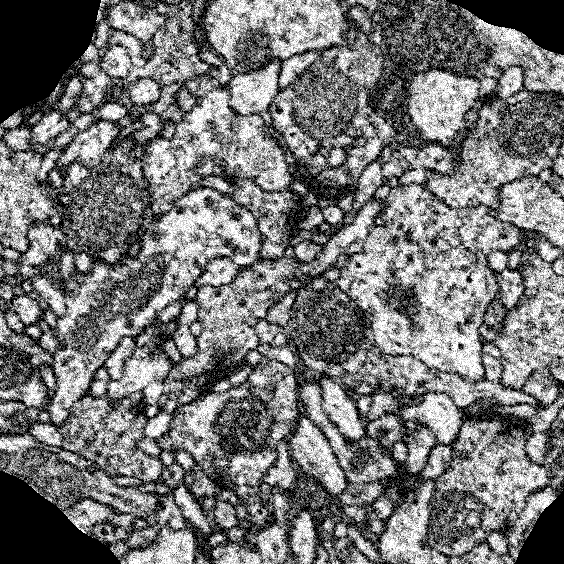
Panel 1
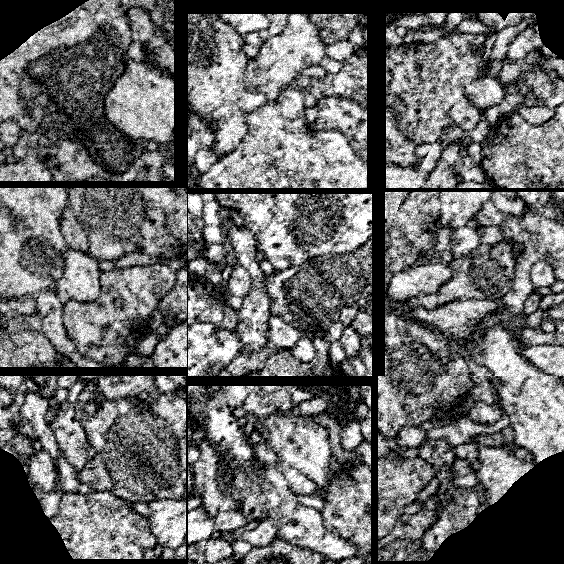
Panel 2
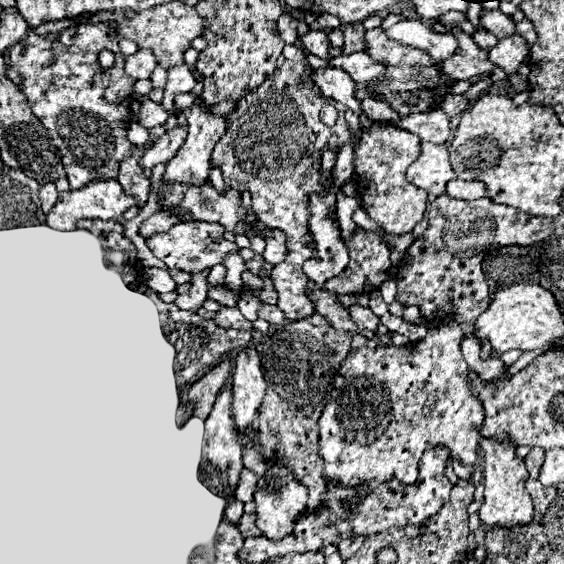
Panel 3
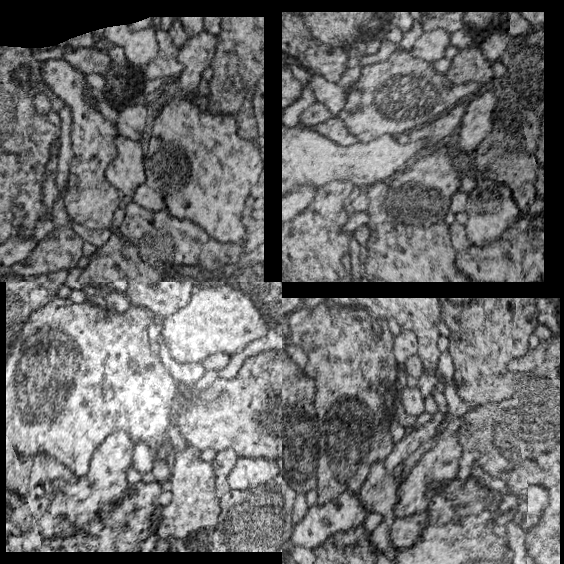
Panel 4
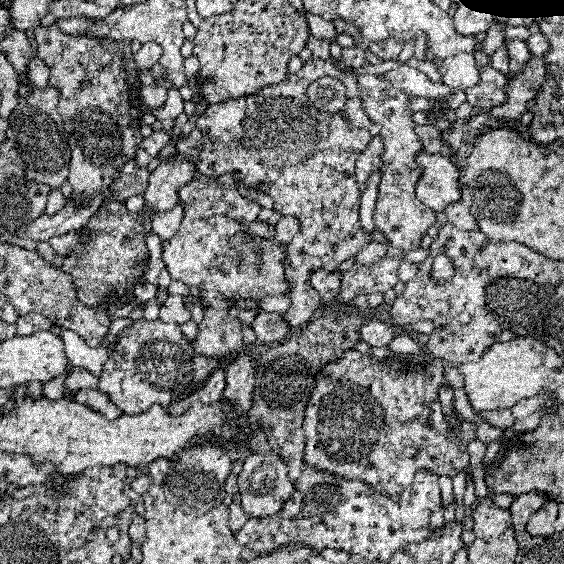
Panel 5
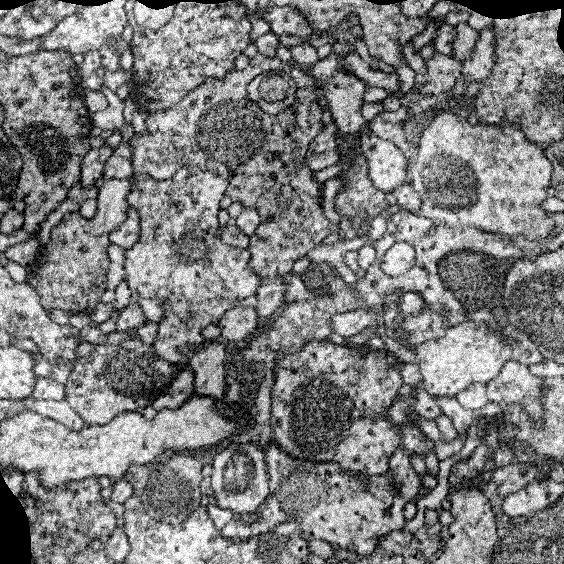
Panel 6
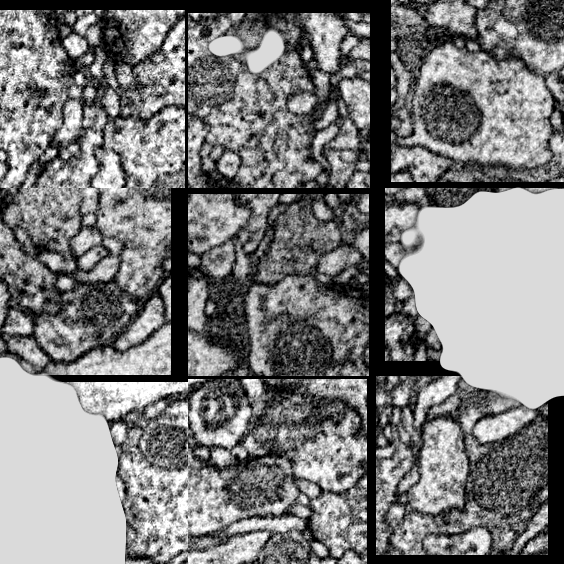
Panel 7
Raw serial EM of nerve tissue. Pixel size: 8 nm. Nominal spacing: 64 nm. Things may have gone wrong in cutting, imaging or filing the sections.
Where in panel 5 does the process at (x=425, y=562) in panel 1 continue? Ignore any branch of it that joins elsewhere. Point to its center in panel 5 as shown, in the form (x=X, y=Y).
(x=179, y=550)

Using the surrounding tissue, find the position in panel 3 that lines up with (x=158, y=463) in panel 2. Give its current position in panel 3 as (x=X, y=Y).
(x=255, y=148)

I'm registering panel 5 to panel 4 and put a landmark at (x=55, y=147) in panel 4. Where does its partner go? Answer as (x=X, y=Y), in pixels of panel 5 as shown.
(x=360, y=166)

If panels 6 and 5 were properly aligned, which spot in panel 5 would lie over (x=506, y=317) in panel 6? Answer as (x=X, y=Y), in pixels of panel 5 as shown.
(x=543, y=339)

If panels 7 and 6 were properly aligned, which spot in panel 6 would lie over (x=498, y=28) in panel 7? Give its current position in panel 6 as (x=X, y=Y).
(x=500, y=101)

